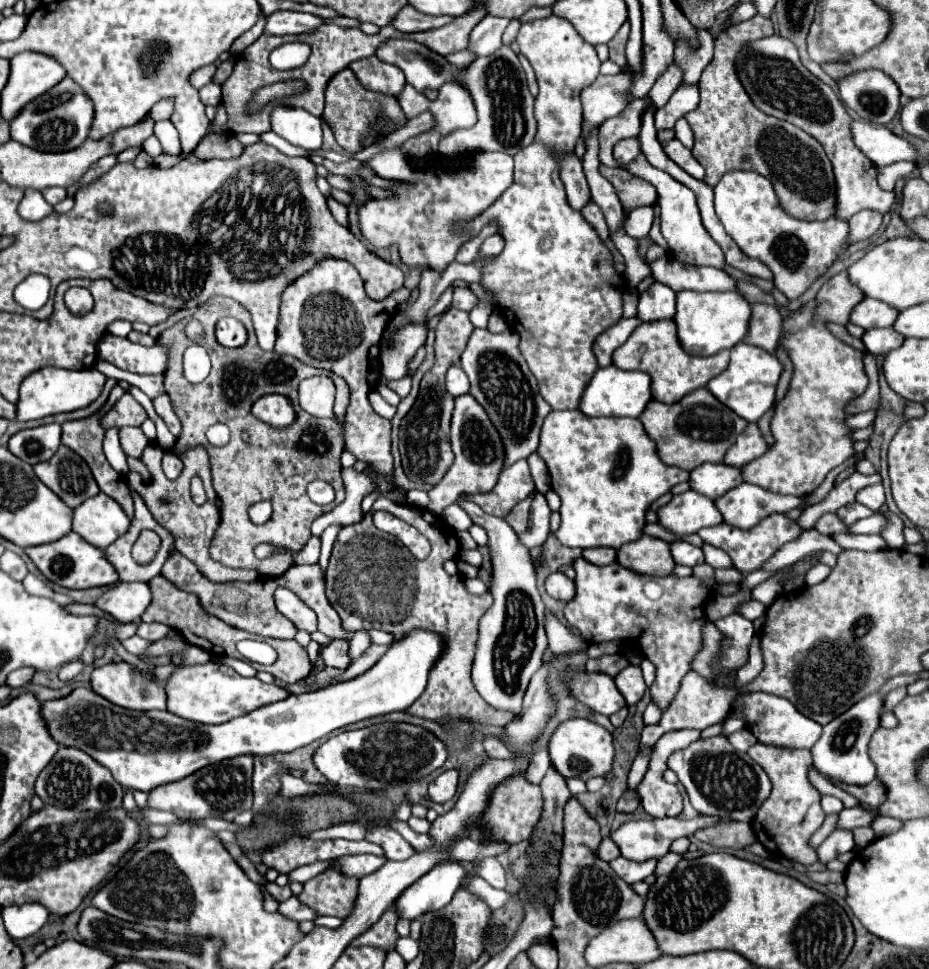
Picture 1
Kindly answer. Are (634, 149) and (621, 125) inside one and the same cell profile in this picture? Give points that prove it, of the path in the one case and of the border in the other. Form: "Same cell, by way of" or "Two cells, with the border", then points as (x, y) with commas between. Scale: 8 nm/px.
Two cells, with the border (627, 163), (617, 161), (614, 158), (614, 144), (624, 138), (639, 137)

